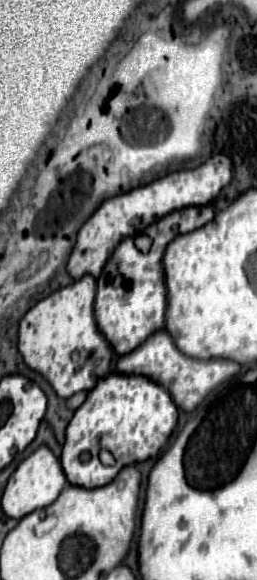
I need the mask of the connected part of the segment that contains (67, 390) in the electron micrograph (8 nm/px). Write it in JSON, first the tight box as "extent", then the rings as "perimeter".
{"extent":[17,276,115,398],"perimeter":[[[83,276],[81,280],[37,302],[19,322],[17,346],[25,364],[43,374],[61,398],[69,398],[81,390],[89,392],[111,370],[115,352],[95,322],[95,288],[95,278]]]}

